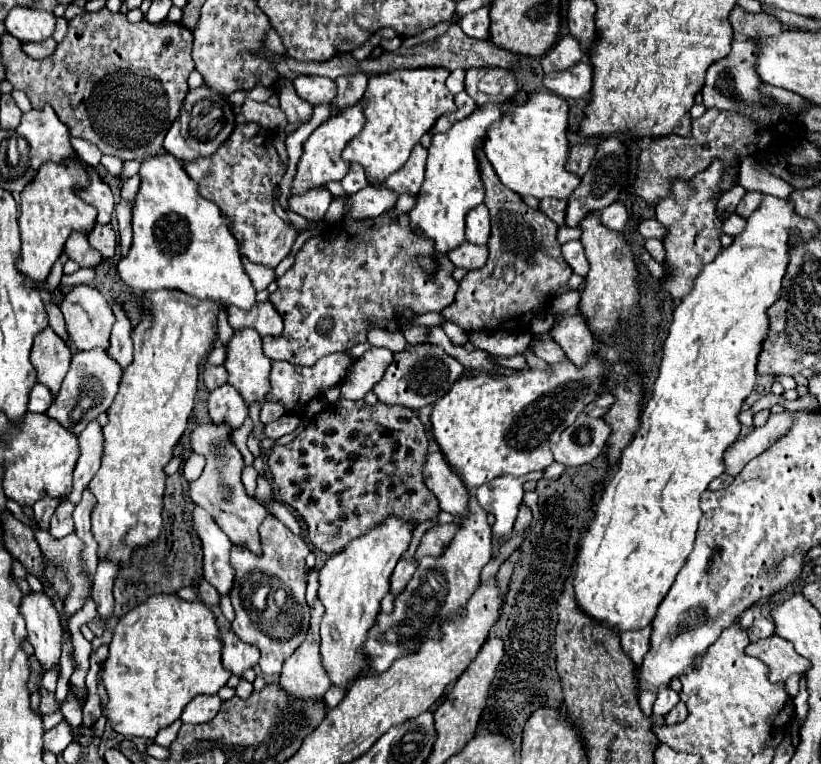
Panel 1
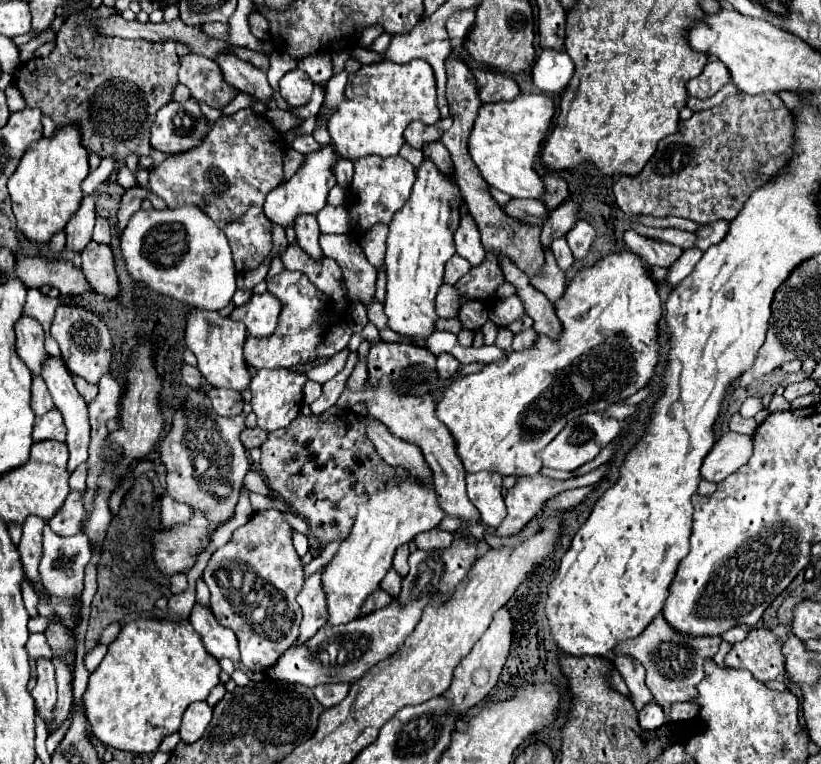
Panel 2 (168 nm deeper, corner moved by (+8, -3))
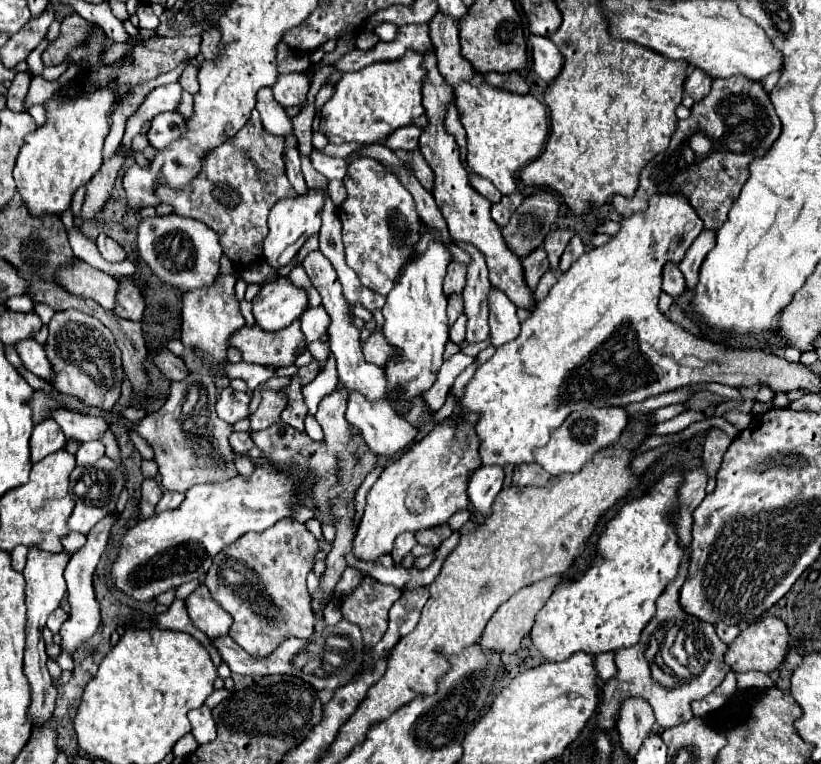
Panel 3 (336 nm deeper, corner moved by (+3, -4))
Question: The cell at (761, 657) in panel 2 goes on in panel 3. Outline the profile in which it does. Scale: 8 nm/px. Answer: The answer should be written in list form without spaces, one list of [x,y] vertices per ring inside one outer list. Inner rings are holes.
[[[764,617],[756,623],[752,623],[748,629],[744,629],[738,639],[728,647],[724,661],[726,665],[736,671],[736,673],[744,673],[744,671],[760,671],[760,673],[772,673],[776,671],[788,653],[788,627],[784,621],[780,621],[778,617]]]

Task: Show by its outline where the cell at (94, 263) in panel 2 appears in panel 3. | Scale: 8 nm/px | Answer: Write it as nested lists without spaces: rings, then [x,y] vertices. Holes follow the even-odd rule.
[[[124,277],[118,283],[114,313],[120,315],[120,317],[124,317],[124,319],[140,321],[142,319],[142,311],[144,311],[144,299],[142,299],[138,287],[134,285],[132,277]]]

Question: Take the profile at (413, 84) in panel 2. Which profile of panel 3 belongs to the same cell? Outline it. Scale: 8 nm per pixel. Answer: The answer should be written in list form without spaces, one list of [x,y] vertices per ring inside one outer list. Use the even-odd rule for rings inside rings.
[[[406,53],[400,61],[386,61],[386,63],[374,63],[354,73],[344,73],[342,79],[336,83],[336,93],[330,97],[330,101],[322,107],[322,133],[328,137],[330,143],[342,145],[342,143],[384,143],[396,129],[412,125],[414,119],[424,115],[422,105],[422,85],[426,79],[426,69],[422,65],[424,57],[418,53]]]

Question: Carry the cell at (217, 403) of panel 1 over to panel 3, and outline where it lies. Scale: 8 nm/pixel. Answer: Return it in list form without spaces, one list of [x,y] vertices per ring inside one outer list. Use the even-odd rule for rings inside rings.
[[[226,387],[222,389],[220,399],[216,403],[216,413],[220,419],[228,423],[236,423],[248,417],[248,403],[250,403],[250,397],[246,393],[236,393],[232,387]]]

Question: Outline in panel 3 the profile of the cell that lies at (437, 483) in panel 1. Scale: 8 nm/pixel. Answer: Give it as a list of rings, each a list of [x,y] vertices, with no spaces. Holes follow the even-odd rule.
[[[352,393],[348,401],[350,401],[350,403],[348,403],[348,411],[346,411],[346,421],[348,421],[350,425],[354,425],[354,427],[362,433],[366,445],[368,445],[376,455],[382,455],[382,457],[386,457],[386,459],[392,459],[394,455],[398,455],[400,451],[404,451],[406,447],[410,447],[410,445],[416,441],[418,429],[414,429],[414,427],[408,425],[402,417],[398,417],[398,415],[394,413],[394,409],[392,409],[390,405],[386,405],[384,401],[372,403],[372,401],[368,401],[366,397],[362,397],[360,393]]]

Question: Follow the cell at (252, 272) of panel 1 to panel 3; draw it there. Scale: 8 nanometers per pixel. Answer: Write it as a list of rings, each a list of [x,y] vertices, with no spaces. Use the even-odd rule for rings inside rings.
[[[308,189],[308,193],[298,195],[294,199],[280,199],[270,209],[270,217],[268,217],[270,233],[264,239],[264,259],[266,259],[268,265],[286,267],[296,257],[296,253],[304,245],[304,241],[312,233],[320,231],[320,215],[322,215],[326,197],[328,197],[326,189]]]

